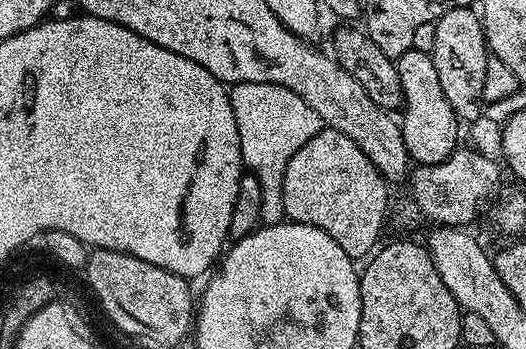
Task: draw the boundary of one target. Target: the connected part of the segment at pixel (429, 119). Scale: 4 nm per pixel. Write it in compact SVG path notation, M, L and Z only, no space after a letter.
M412 47L399 56L395 66L397 74L400 75L403 91L401 127L408 157L416 165L445 162L456 152L460 143L458 140L461 121L455 115L453 106L449 106L449 98L445 98L445 90L441 90L441 82L437 78L437 66L430 52L422 52Z

